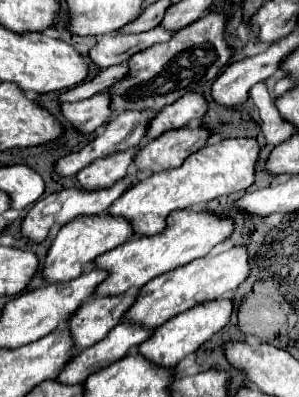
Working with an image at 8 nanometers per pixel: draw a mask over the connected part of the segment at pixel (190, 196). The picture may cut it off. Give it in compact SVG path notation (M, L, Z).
M224 139L214 145L206 145L200 153L190 155L182 167L154 173L134 189L128 189L120 201L108 209L110 215L122 215L132 221L136 235L156 235L166 227L166 217L174 209L184 209L200 203L208 203L216 197L230 195L248 189L256 179L256 163L260 155L260 143L256 139Z

